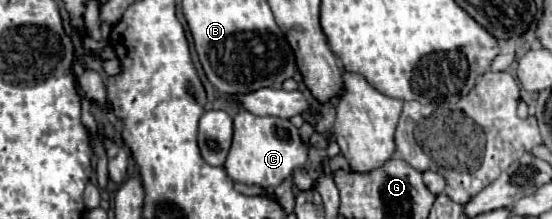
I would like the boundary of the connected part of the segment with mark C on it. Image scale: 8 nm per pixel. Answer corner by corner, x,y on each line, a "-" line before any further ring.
247,110
237,112
233,118
233,146
225,162
225,170
235,182
275,188
305,162
307,148
301,144
299,132
291,122
283,122
281,118
255,116

